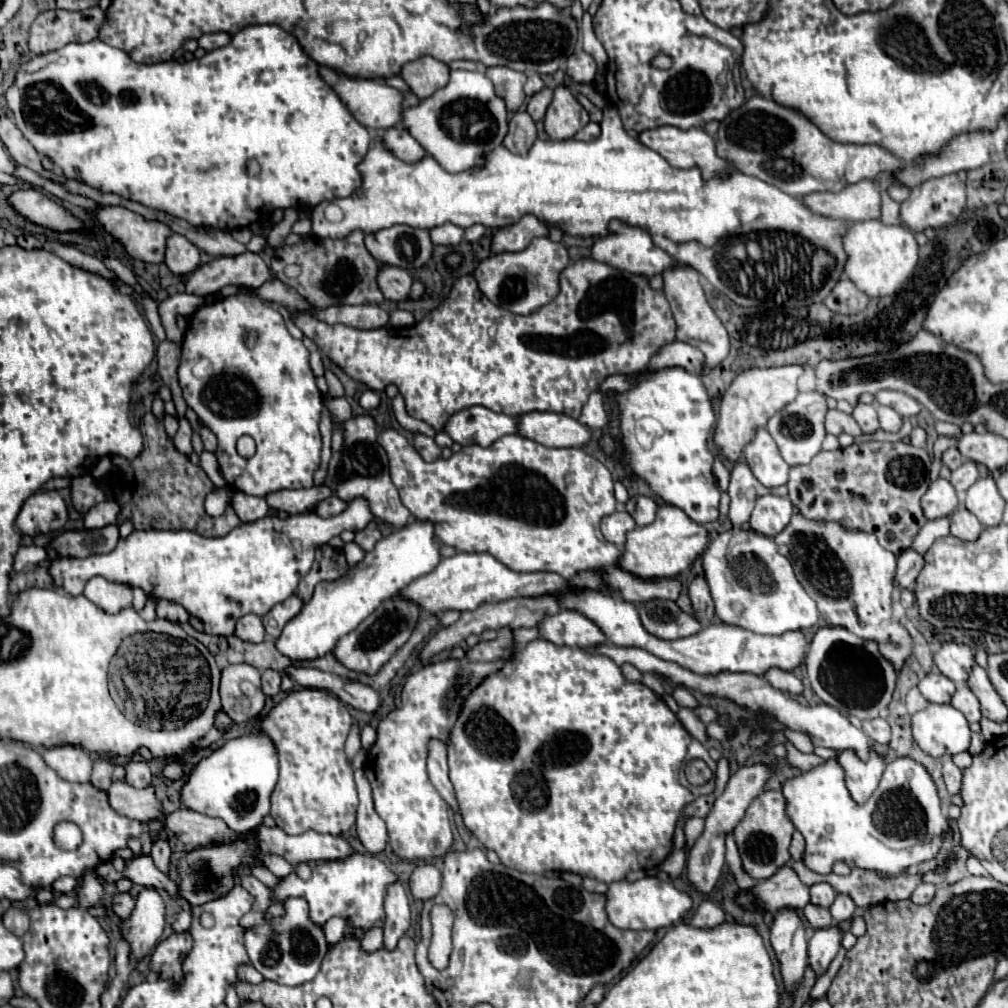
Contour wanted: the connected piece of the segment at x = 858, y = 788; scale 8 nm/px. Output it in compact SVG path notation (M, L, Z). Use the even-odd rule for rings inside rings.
M826 749L826 759L834 757L844 773L846 773L846 787L850 791L850 797L862 805L868 801L868 797L874 793L874 789L878 787L878 781L882 777L882 771L886 767L886 761L872 751L870 755L870 761L860 761L858 757L854 757L854 753L838 753L838 751L832 751L832 749Z

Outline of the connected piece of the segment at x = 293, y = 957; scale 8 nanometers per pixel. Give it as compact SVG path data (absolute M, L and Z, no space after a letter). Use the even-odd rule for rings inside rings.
M250 873L242 875L242 887L254 897L250 913L240 919L240 927L244 929L244 947L252 967L258 969L264 979L282 985L302 985L306 981L312 981L320 969L322 957L326 955L328 943L322 927L310 919L308 903L302 897L288 897L282 901L286 913L282 917L268 917L266 911L272 903L276 903L272 889Z

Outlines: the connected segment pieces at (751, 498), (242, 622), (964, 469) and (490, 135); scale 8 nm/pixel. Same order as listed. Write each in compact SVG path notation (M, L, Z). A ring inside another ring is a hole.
M738 461L730 473L730 487L728 487L728 495L730 495L730 521L734 525L742 525L750 519L750 513L756 505L756 501L766 495L766 493L774 493L774 495L786 495L786 487L782 489L766 489L758 483L758 479L752 475L750 467L744 461Z
M254 613L240 617L236 623L236 637L240 637L242 641L250 641L250 643L262 643L264 641L264 625L262 619Z
M966 461L966 463L962 463L958 469L952 471L950 483L954 485L956 491L966 491L972 483L976 483L976 479L978 479L976 463L974 463L974 461Z
M450 71L450 81L446 87L402 111L402 125L448 173L462 173L484 165L486 153L502 145L508 133L508 113L504 101L496 97L494 85L484 73ZM484 129L486 137L476 139Z

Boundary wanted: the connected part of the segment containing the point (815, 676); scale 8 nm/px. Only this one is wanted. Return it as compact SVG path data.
M820 627L812 639L806 657L808 679L814 693L830 707L844 715L856 715L860 721L878 717L880 709L892 701L896 673L894 667L880 655L874 641L860 639L844 627Z

